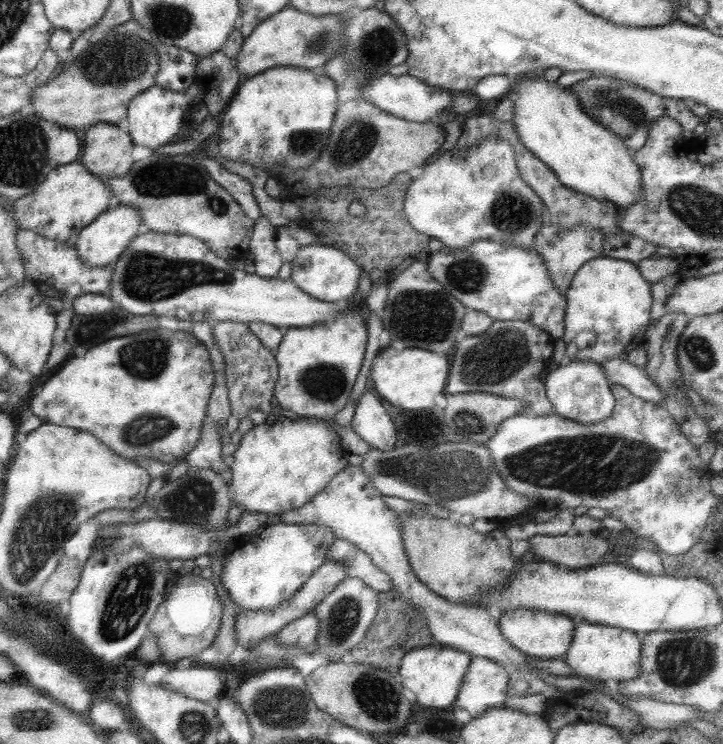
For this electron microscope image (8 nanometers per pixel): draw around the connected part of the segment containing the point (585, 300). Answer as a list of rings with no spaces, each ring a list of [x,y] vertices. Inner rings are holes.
[[[596,257],[584,263],[572,277],[570,288],[565,292],[566,311],[564,334],[561,337],[566,346],[565,356],[570,361],[586,361],[603,364],[607,360],[623,357],[631,350],[643,346],[644,331],[651,321],[651,284],[644,280],[635,263],[608,257]],[[580,332],[594,332],[597,341],[594,345],[579,348],[574,337]]]

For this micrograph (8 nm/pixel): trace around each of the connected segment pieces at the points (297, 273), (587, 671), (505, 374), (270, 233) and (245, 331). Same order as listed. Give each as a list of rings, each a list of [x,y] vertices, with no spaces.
[[[302,245],[291,260],[294,284],[312,298],[326,303],[348,303],[357,291],[361,271],[360,265],[348,253],[330,245]]]
[[[580,621],[574,627],[573,639],[564,660],[577,676],[603,680],[616,686],[618,682],[635,679],[640,674],[640,658],[642,658],[641,636],[635,632]]]
[[[522,320],[494,322],[484,334],[456,340],[450,364],[446,394],[482,392],[528,402],[531,414],[546,416],[555,413],[548,400],[543,373],[552,362],[555,339],[542,328]]]
[[[262,216],[254,223],[249,236],[249,253],[252,253],[254,258],[255,273],[266,279],[276,277],[283,264],[276,248],[277,229],[265,216]]]
[[[226,321],[215,324],[212,330],[214,342],[221,352],[223,377],[232,416],[242,420],[248,417],[250,410],[260,410],[272,419],[272,398],[274,398],[275,384],[279,375],[275,353],[258,340],[247,324]]]

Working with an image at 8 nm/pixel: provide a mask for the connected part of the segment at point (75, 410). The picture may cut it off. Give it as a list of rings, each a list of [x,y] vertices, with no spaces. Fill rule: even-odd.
[[[188,325],[176,331],[158,326],[156,330],[112,338],[90,348],[82,358],[70,358],[66,366],[62,366],[58,373],[35,391],[29,409],[42,423],[89,432],[114,453],[122,454],[128,460],[134,461],[137,455],[154,460],[160,456],[175,456],[179,460],[197,445],[214,385],[215,372],[209,350],[190,333]]]

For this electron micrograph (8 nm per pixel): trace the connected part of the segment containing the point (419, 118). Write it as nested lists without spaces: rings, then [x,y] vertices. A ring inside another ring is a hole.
[[[384,75],[372,77],[361,96],[365,101],[370,101],[376,108],[408,121],[422,124],[426,121],[436,121],[446,108],[452,108],[452,94],[449,91],[428,86],[425,82],[409,75],[393,76]]]

